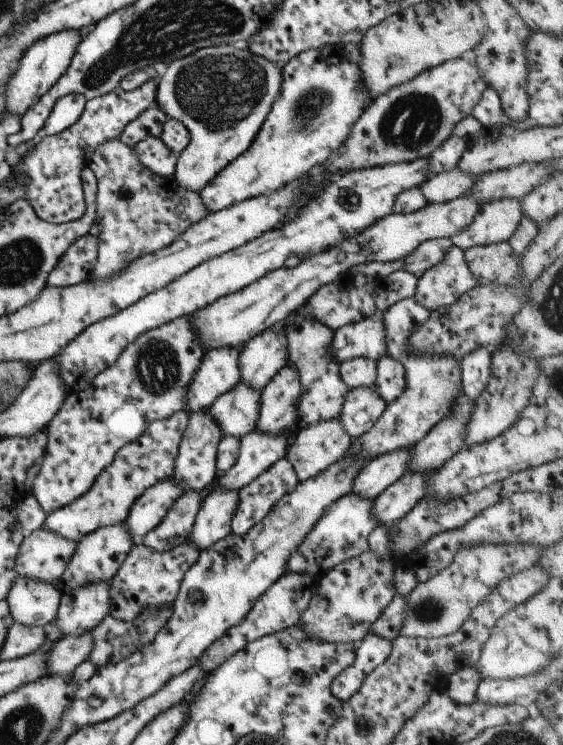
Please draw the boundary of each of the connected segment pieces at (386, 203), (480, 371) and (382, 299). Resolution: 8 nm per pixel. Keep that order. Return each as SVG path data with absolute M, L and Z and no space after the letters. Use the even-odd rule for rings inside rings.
M416 158L410 162L360 168L337 175L330 186L322 190L322 194L310 200L310 204L304 206L296 218L286 222L282 228L273 228L218 258L203 262L122 312L92 324L80 336L71 340L58 356L54 356L58 372L66 384L67 395L73 390L84 390L90 384L99 382L101 372L114 364L126 346L137 340L140 334L176 318L191 316L215 300L246 288L269 272L282 268L290 257L298 256L304 260L324 252L326 248L334 248L356 234L362 234L362 230L370 228L376 220L393 212L396 196L400 192L419 187L431 177L427 166L428 158Z
M478 348L464 356L460 361L462 390L470 400L476 400L486 388L490 376L492 351L488 348Z
M397 270L376 280L375 301L380 311L388 310L399 300L414 297L419 276L405 270Z

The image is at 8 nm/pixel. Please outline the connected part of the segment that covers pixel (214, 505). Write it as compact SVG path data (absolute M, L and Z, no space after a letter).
M217 487L203 499L188 542L203 551L234 530L238 512L238 490Z

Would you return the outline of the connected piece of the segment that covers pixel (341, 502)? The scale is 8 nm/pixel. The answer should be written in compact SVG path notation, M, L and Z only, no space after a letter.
M354 493L347 494L338 498L334 504L326 508L322 518L312 526L304 542L292 552L288 564L287 572L306 572L306 574L324 575L331 568L340 564L343 560L348 560L360 556L363 552L369 550L368 536L374 528L380 524L376 522L372 514L372 506L376 500L360 498Z

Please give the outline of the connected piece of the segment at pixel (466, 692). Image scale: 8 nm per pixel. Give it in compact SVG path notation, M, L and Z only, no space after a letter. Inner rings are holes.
M464 665L449 676L443 688L456 704L472 704L481 680L475 665Z

